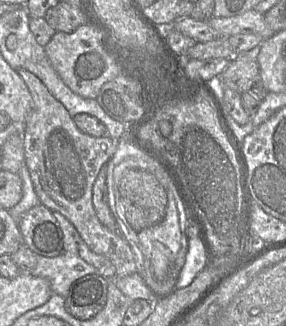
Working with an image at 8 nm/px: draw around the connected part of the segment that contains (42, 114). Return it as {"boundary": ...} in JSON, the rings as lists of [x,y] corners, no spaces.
{"boundary":[[[22,68],[17,73],[32,96],[32,110],[24,125],[24,154],[40,204],[65,216],[93,252],[112,262],[117,276],[137,273],[131,247],[119,232],[111,231],[100,222],[92,202],[94,182],[102,166],[114,155],[118,139],[83,133],[38,77]]]}

